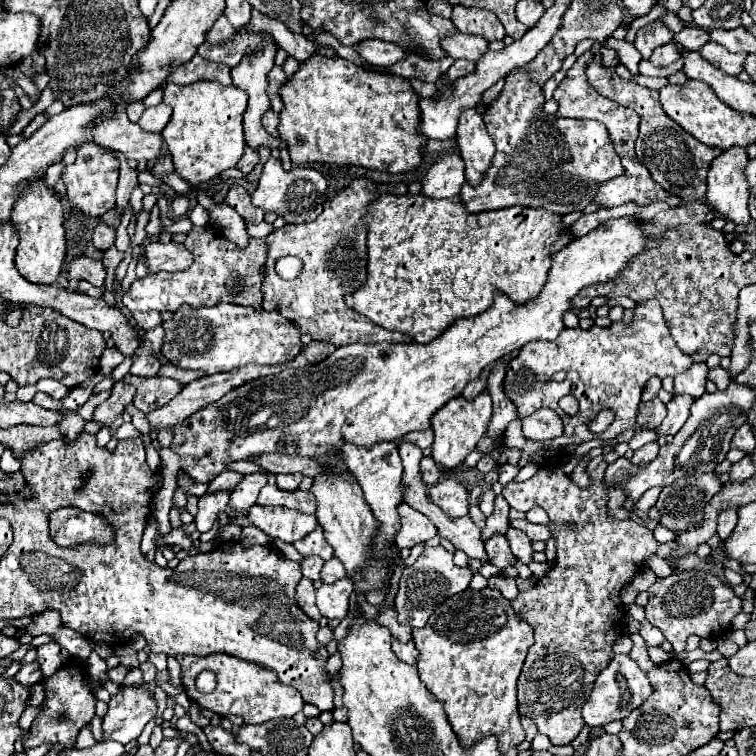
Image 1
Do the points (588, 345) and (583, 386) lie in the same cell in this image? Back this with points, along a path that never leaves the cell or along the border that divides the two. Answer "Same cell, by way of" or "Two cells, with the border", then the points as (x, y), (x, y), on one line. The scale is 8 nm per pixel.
Same cell, by way of (591, 367)

